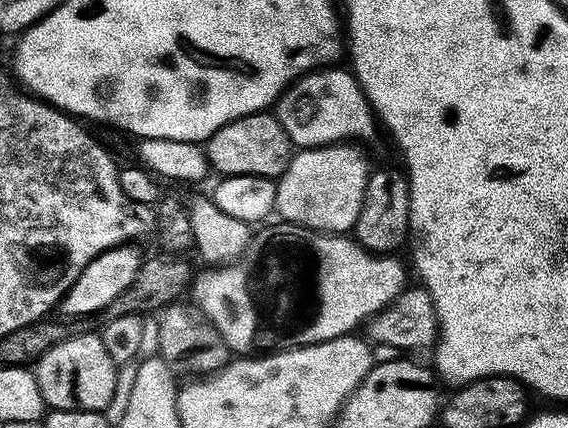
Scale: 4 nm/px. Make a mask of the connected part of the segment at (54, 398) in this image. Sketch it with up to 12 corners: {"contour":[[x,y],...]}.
{"contour":[[95,332],[35,362],[45,406],[103,411],[117,364]]}

